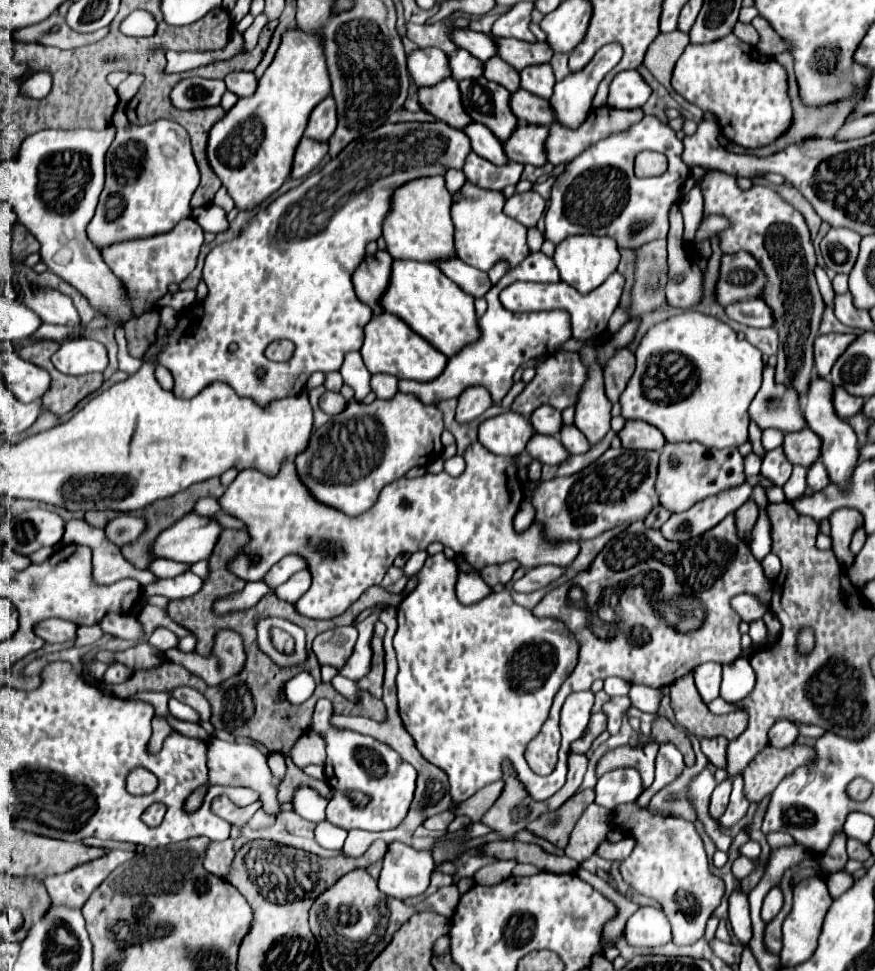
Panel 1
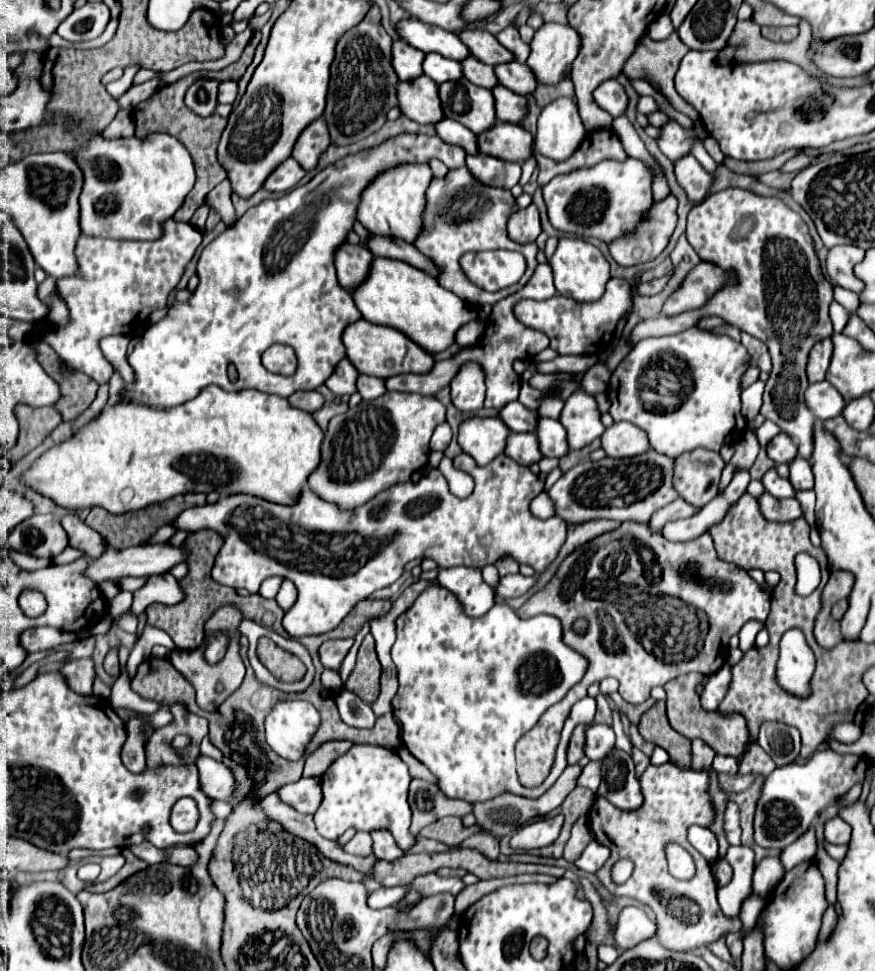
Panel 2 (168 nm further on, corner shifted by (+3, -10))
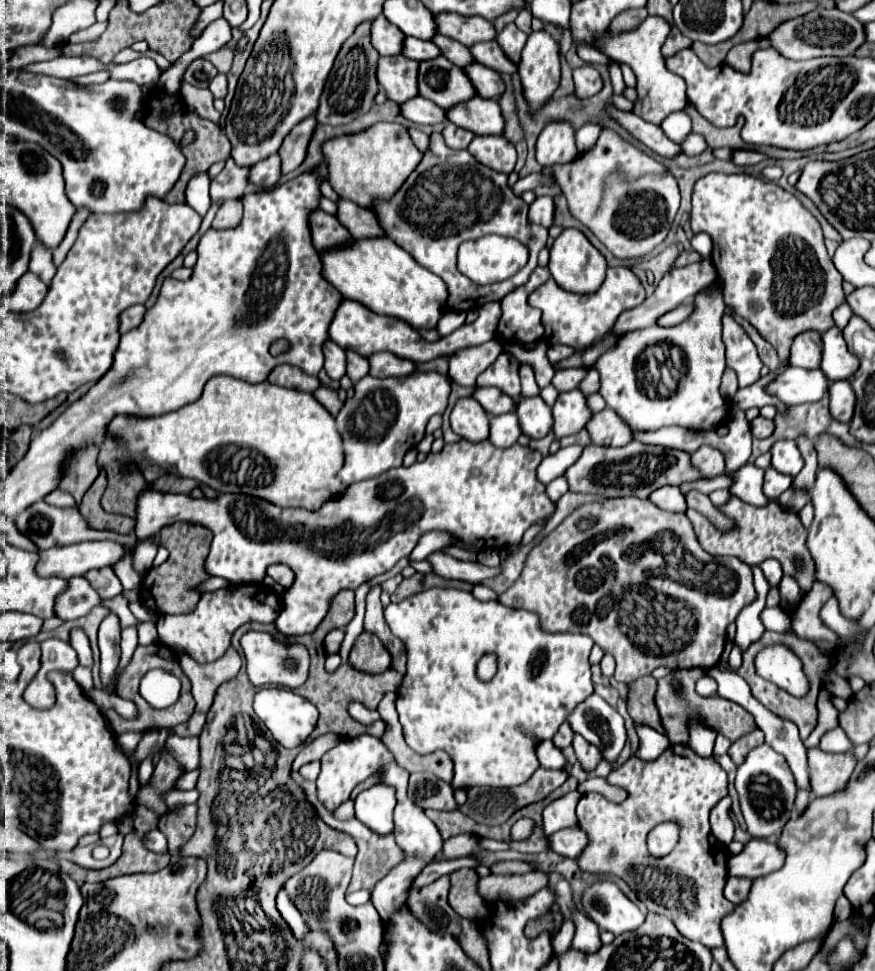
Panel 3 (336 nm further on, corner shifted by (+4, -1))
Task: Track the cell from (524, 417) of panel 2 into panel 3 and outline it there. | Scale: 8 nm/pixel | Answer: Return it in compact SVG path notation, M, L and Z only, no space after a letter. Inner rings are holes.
M475 386L473 390L473 398L483 406L483 410L489 416L497 416L497 414L505 414L513 410L515 400L505 396L503 392L499 392L497 388L483 388L483 386Z

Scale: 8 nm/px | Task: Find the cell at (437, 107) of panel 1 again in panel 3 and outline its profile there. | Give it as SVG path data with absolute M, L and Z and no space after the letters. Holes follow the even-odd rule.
M381 56L377 62L379 88L387 92L387 98L403 104L417 96L417 62L405 56Z

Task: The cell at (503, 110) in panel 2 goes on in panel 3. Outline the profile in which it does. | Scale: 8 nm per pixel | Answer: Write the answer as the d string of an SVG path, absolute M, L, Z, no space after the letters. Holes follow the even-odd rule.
M473 62L473 64L465 66L463 72L465 72L467 78L471 80L471 84L473 84L473 88L475 88L475 92L477 92L479 96L499 98L499 96L503 94L503 90L505 90L505 84L503 84L503 80L499 78L499 74L497 74L495 70L491 70L491 68L483 66L483 64Z

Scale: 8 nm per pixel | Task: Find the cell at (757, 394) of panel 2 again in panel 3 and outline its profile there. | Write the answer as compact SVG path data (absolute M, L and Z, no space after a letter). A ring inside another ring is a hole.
M731 314L723 316L723 342L727 346L727 368L735 370L739 388L755 384L759 380L763 362L757 356L755 344Z

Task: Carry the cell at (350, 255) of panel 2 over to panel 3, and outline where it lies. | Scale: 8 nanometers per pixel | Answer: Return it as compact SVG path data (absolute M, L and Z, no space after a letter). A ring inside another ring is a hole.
M313 210L309 214L309 228L311 228L311 240L317 252L329 250L333 246L341 246L351 240L345 226L339 224L339 220L323 210Z

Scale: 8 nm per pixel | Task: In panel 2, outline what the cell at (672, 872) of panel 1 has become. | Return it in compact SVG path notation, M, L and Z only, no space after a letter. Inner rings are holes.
M664 763L660 767L650 765L642 781L642 793L646 797L642 809L636 813L626 813L622 809L614 809L608 801L596 799L594 807L590 809L590 827L594 837L600 845L612 849L610 861L618 863L620 859L630 859L634 863L634 871L626 883L612 881L612 867L602 867L596 875L606 885L606 889L616 897L632 897L644 905L648 905L656 913L658 923L658 941L672 951L686 951L696 949L708 943L714 943L728 931L740 931L740 921L726 921L720 911L716 893L716 881L712 875L710 863L686 841L686 829L690 823L710 823L710 815L714 809L710 805L708 789L708 771L694 771L694 769L678 769L674 763ZM666 843L680 843L696 863L696 875L690 881L674 879L668 873L664 845Z

